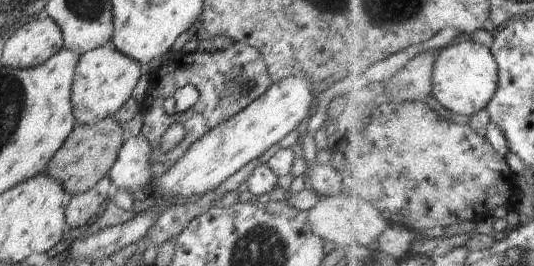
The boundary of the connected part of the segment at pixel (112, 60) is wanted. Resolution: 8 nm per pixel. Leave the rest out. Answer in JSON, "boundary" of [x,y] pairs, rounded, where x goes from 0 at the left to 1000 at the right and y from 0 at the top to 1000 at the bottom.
{"boundary":[[[189,177],[152,207],[135,323],[135,391],[144,466],[182,466],[210,440],[238,380],[272,267],[262,237],[217,180]]]}

